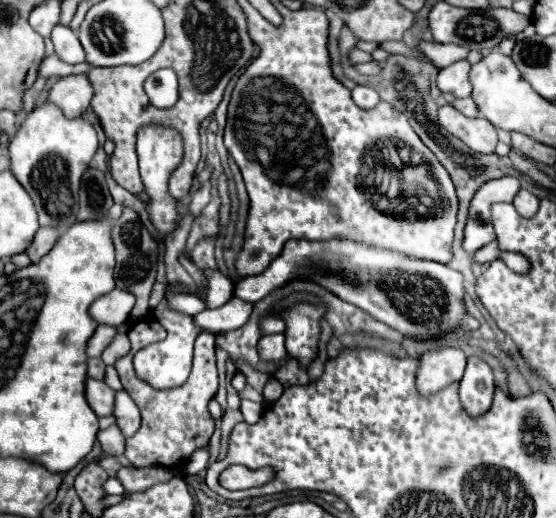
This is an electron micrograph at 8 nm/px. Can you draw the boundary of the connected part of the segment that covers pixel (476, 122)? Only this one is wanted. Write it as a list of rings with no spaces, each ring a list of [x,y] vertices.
[[[444,105],[438,111],[440,125],[466,143],[476,153],[494,153],[498,145],[496,127],[490,121],[480,118],[468,118],[458,113],[452,105]]]

